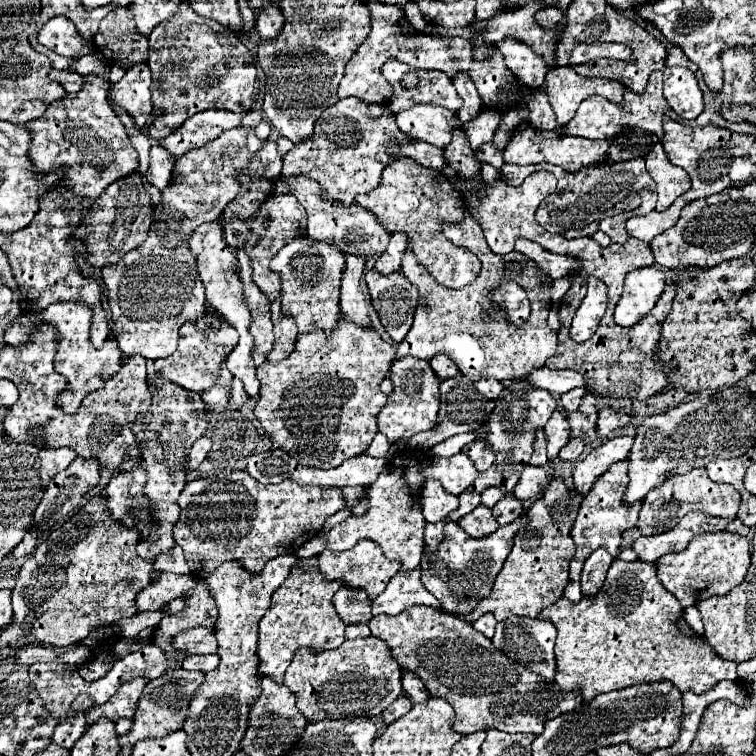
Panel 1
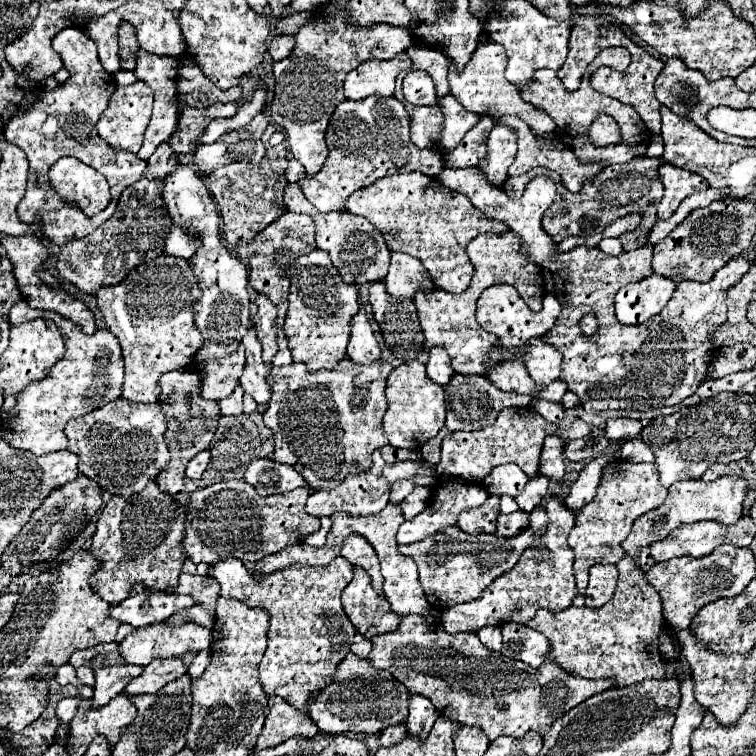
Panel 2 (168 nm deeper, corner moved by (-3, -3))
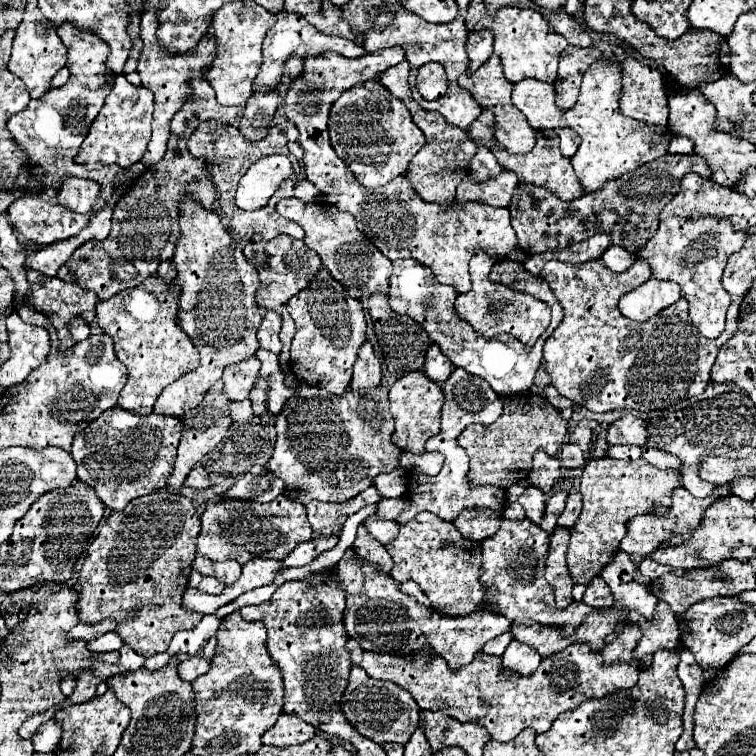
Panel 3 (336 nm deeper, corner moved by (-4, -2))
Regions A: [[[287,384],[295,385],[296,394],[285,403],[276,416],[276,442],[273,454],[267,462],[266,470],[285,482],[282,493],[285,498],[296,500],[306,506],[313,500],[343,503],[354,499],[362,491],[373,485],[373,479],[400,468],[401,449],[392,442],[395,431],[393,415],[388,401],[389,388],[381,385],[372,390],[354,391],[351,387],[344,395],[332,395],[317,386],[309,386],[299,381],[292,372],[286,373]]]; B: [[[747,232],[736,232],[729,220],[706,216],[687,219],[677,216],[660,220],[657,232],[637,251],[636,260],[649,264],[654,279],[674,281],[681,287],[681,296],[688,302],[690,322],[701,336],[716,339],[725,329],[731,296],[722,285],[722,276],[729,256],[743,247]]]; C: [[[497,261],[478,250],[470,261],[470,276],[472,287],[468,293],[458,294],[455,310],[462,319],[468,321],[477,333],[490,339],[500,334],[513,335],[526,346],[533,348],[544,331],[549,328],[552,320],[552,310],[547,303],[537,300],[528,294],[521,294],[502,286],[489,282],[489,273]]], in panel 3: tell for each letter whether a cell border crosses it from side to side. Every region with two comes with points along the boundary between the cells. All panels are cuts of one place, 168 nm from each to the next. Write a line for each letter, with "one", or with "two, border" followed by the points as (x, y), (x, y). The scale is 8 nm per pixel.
A: one
B: one
C: one

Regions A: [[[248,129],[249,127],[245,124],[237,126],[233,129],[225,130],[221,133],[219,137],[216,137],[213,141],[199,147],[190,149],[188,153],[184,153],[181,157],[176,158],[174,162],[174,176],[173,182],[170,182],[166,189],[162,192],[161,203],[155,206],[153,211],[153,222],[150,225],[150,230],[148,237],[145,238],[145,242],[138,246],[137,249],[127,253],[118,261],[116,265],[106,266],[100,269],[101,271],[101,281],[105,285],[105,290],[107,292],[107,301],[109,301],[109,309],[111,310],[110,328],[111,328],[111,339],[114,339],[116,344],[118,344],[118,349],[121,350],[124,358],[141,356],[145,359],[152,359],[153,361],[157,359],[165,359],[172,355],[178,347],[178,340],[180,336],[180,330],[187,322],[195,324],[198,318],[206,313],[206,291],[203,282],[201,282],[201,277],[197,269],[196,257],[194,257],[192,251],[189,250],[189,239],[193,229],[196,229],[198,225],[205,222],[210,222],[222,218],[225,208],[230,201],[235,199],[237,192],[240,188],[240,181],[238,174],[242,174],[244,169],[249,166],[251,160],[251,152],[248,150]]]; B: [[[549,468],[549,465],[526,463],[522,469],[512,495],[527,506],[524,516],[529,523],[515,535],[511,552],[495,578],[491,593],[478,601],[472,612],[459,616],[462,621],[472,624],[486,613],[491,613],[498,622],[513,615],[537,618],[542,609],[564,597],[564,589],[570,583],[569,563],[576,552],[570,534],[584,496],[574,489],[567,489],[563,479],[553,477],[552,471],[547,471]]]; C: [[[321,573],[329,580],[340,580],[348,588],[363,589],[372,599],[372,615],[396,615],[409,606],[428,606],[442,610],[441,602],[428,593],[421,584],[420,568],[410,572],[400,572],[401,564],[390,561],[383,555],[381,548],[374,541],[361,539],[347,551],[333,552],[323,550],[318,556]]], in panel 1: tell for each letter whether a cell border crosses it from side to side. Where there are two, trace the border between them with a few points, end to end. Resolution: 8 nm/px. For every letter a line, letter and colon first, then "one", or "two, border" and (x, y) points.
A: one
B: two, border (553, 477), (541, 493), (526, 505)
C: two, border (399, 572), (386, 586), (372, 599)

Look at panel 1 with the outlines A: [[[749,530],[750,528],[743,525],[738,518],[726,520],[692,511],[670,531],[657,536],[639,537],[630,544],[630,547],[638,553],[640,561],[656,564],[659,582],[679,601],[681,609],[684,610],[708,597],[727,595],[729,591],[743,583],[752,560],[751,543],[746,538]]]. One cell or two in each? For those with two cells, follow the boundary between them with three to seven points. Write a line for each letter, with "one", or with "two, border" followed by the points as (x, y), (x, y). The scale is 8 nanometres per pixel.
A: two, border (745, 536), (728, 530), (698, 533), (684, 549), (664, 554), (656, 563)

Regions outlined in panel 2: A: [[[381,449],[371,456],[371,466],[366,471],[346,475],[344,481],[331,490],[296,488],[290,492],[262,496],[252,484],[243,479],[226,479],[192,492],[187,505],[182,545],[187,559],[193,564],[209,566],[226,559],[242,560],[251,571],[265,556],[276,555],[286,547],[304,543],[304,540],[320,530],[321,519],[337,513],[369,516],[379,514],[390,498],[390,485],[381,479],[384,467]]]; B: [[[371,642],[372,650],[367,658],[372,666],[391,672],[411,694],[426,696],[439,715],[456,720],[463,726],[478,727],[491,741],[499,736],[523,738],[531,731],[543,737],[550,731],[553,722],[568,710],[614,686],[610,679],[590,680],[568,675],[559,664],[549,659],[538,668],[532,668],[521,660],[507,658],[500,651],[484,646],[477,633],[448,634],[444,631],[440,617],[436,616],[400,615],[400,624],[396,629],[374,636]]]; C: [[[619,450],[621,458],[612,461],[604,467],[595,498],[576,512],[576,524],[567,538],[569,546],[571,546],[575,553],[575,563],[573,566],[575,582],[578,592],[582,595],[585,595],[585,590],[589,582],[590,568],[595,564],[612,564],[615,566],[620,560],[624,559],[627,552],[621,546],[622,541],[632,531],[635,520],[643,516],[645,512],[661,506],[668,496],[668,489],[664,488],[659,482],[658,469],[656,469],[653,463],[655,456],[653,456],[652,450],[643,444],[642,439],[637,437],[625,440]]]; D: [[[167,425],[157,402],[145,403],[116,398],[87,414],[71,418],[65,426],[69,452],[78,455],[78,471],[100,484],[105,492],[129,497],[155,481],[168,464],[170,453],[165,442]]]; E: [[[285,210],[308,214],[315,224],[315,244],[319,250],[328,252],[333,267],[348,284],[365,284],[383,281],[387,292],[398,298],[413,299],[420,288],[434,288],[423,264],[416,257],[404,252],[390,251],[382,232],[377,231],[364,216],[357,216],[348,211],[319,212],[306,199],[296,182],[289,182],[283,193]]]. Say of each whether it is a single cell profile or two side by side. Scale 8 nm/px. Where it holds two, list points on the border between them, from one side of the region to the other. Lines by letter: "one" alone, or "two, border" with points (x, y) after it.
A: two, border (311, 490), (305, 501), (304, 508), (307, 513), (316, 515), (320, 519)
B: one
C: two, border (620, 458), (628, 459), (632, 462), (652, 463)
D: one
E: two, border (391, 251), (388, 269), (383, 277), (383, 281)

